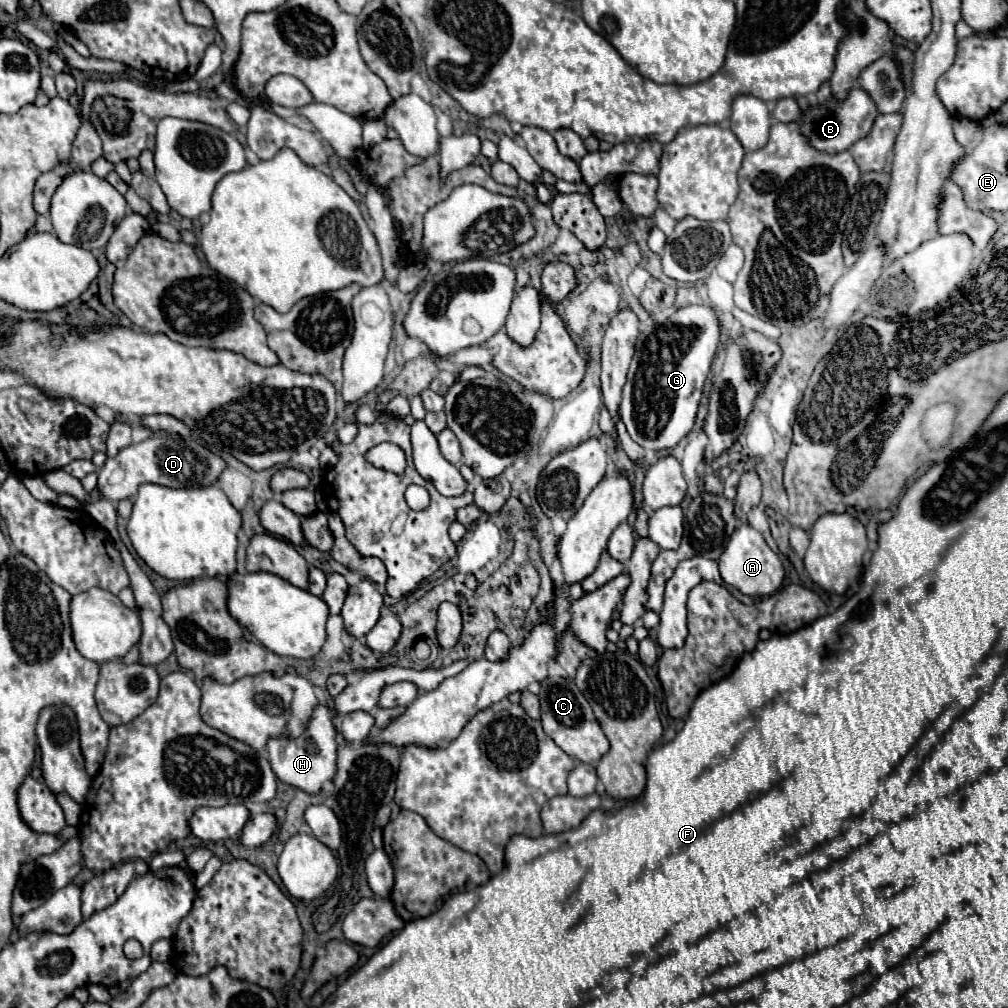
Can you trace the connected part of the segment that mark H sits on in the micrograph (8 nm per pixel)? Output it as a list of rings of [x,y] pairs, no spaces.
[[[317,704],[305,726],[305,732],[299,738],[285,738],[285,736],[269,738],[267,752],[269,752],[271,768],[281,782],[305,790],[309,794],[317,794],[323,782],[333,780],[337,772],[337,742],[335,742],[335,728],[329,716],[329,708]]]

